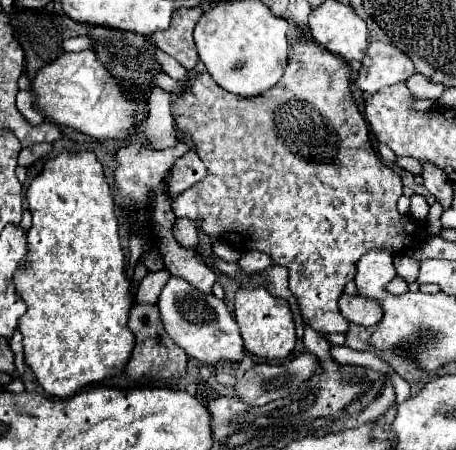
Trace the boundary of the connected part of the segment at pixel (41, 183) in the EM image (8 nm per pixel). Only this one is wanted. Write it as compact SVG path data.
M66 149L54 159L48 159L42 173L32 179L26 199L32 213L32 227L28 229L30 261L24 275L16 277L16 293L28 309L18 321L18 331L24 335L26 363L44 391L52 397L68 397L82 385L120 373L134 347L134 335L126 327L132 305L128 295L130 281L124 273L124 251L118 237L118 219L102 165L88 149Z

